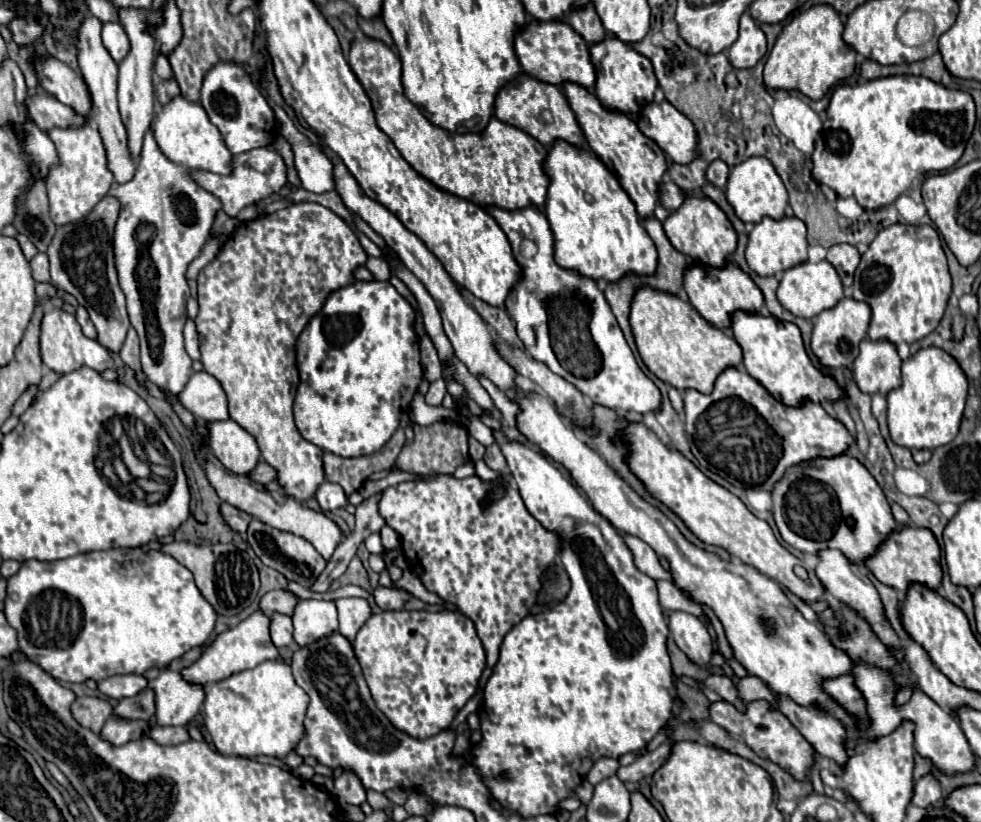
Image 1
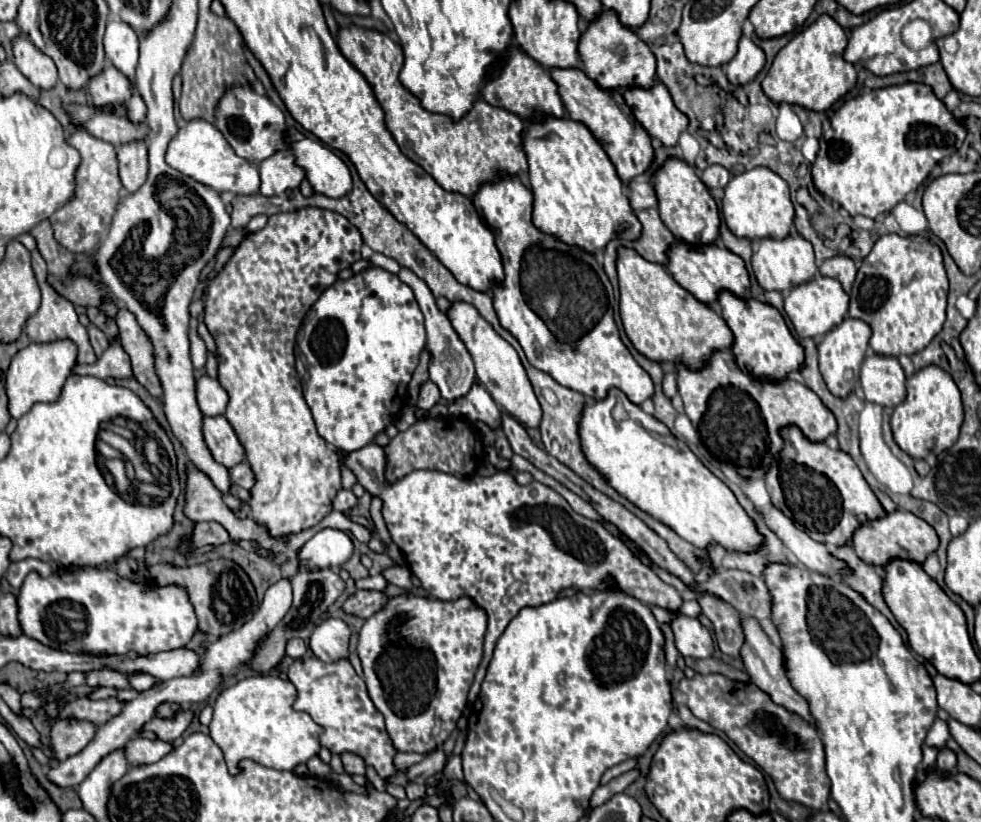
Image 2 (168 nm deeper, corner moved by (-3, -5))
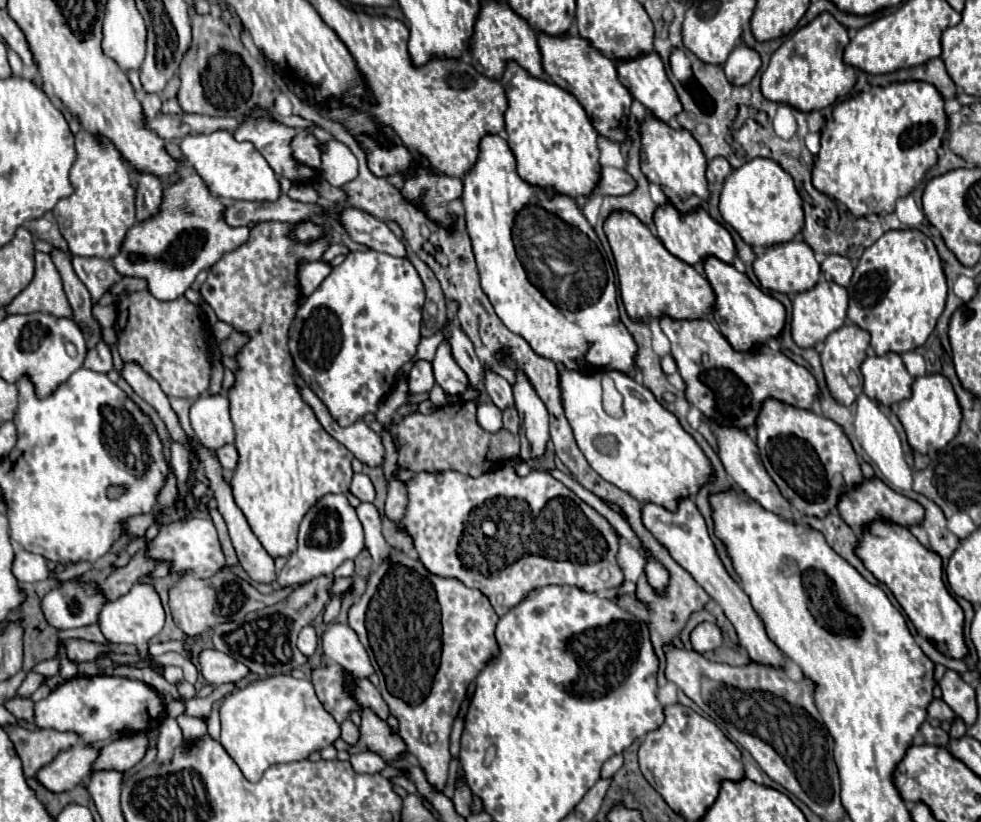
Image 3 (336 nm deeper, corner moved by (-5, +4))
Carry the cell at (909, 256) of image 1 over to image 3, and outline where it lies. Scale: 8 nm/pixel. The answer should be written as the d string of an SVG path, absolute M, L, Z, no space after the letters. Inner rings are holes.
M919 229L887 231L867 247L851 277L847 317L871 333L877 355L921 347L945 309L947 281L933 241Z

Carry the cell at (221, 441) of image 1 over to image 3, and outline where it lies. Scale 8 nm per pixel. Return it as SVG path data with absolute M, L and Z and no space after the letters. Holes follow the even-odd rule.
M225 395L199 397L191 405L191 427L207 449L221 449L221 445L235 443L229 399Z

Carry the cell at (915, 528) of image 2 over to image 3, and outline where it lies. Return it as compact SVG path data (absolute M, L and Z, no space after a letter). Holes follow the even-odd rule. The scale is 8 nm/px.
M877 477L871 479L871 481L863 481L857 489L853 489L851 493L845 493L839 499L837 509L839 509L841 517L843 517L843 521L849 527L857 529L859 533L863 533L865 529L869 529L869 525L875 523L877 519L883 519L883 521L889 521L889 523L895 523L895 525L901 525L901 527L921 525L923 519L925 519L925 509L917 501L913 501L913 499L909 499L909 497L893 491L891 487L887 487Z

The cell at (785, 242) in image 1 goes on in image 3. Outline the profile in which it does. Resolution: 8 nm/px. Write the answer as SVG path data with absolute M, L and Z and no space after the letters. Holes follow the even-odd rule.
M795 239L787 241L787 243L777 243L777 245L765 247L763 253L755 259L753 271L755 271L761 287L765 287L769 291L779 291L785 295L795 295L799 291L811 289L819 281L819 275L821 275L813 249L805 241L795 241Z

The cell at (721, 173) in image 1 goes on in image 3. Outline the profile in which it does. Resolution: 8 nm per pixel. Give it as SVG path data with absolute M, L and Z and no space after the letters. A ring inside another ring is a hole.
M715 157L707 165L707 181L711 181L711 183L723 181L729 173L731 173L731 165L723 157Z

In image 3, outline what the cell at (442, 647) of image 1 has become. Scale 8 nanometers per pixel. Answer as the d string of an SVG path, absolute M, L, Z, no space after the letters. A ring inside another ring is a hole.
M395 553L369 575L367 591L349 609L349 625L365 645L375 673L379 675L379 691L389 705L391 715L399 721L399 733L409 753L417 759L417 765L425 769L425 777L433 789L441 791L447 781L447 769L451 761L449 733L453 719L459 713L461 701L467 695L469 683L487 665L489 657L497 653L495 625L497 615L489 599L479 589L469 589L457 579L443 579L429 573L419 559ZM429 733L435 733L435 741L429 741Z

